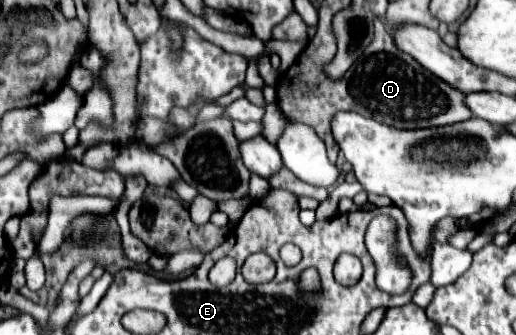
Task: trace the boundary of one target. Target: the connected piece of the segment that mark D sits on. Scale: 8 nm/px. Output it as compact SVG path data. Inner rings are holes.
M310 39L302 55L282 73L276 89L278 107L290 121L300 121L316 129L316 133L326 141L330 161L336 161L338 143L332 137L330 123L340 111L356 111L362 115L372 115L372 119L400 127L400 129L420 129L420 127L442 127L470 119L470 109L464 99L466 93L450 87L446 81L438 79L434 73L426 71L418 61L414 61L404 51L396 49L368 49L368 63L360 63L360 71L350 71L342 79L330 79L324 73L324 65L332 59L330 47L324 41Z

